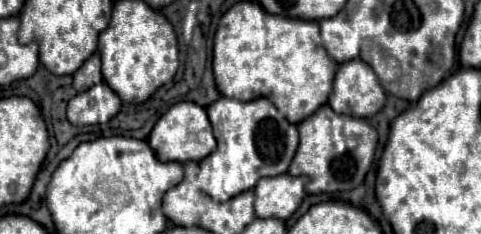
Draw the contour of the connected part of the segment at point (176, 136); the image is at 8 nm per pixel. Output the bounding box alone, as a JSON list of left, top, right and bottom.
[148,102,216,164]

